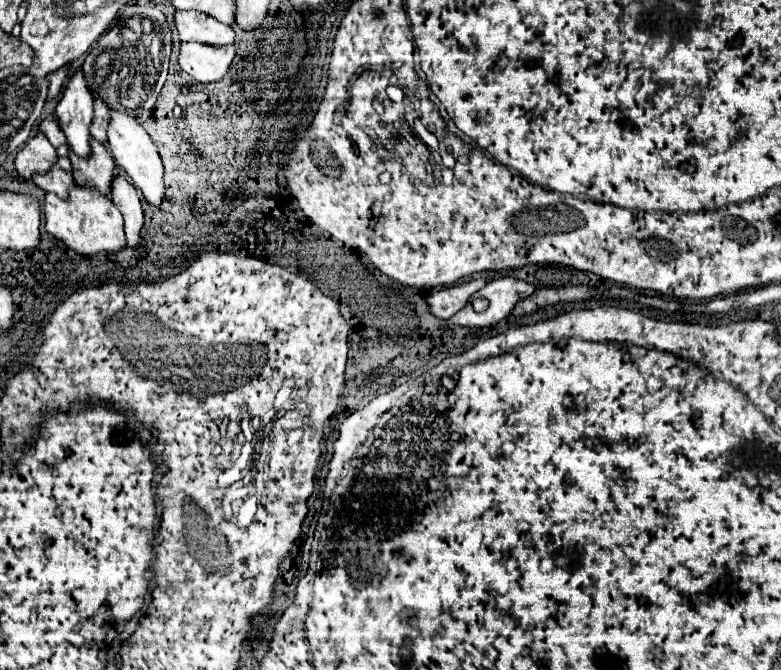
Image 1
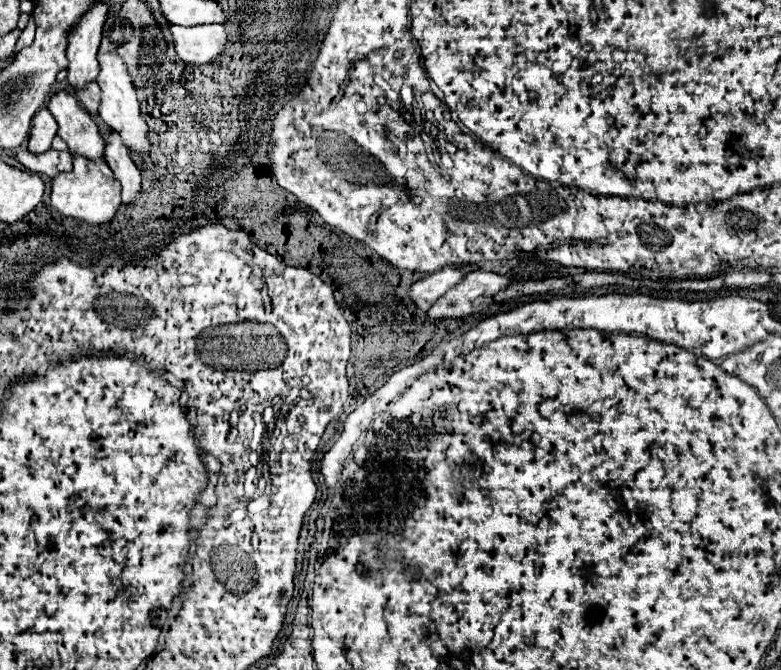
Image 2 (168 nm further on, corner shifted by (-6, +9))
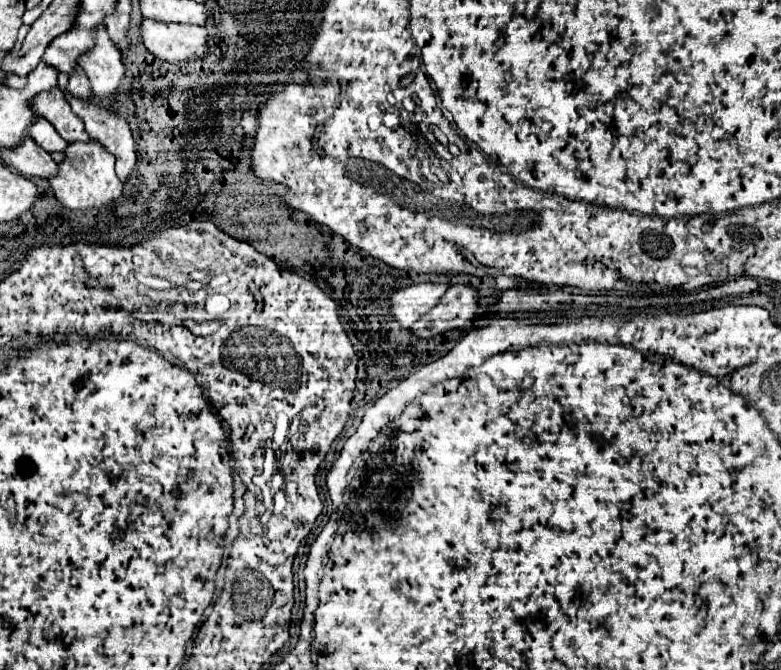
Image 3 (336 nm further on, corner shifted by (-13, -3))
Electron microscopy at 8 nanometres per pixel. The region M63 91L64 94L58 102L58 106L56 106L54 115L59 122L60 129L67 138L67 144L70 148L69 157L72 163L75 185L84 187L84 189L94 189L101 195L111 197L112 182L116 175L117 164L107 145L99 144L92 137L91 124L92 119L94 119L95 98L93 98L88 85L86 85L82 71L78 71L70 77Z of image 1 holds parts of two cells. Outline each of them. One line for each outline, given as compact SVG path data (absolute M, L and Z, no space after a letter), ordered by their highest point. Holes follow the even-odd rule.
M82 71L70 77L63 91L54 115L67 138L70 151L79 158L91 157L95 98L86 85Z
M91 140L92 154L88 158L79 158L69 152L75 185L84 189L94 189L101 195L111 197L112 182L116 175L117 164L107 145Z

